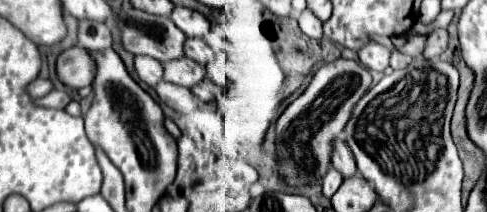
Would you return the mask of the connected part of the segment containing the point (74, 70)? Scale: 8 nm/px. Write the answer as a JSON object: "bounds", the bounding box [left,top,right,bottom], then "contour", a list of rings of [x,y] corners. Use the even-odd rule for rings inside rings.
{"bounds":[57,46,95,90],"contour":[[[81,46],[61,52],[57,58],[57,74],[59,74],[59,80],[73,90],[91,86],[95,78],[93,54]]]}

